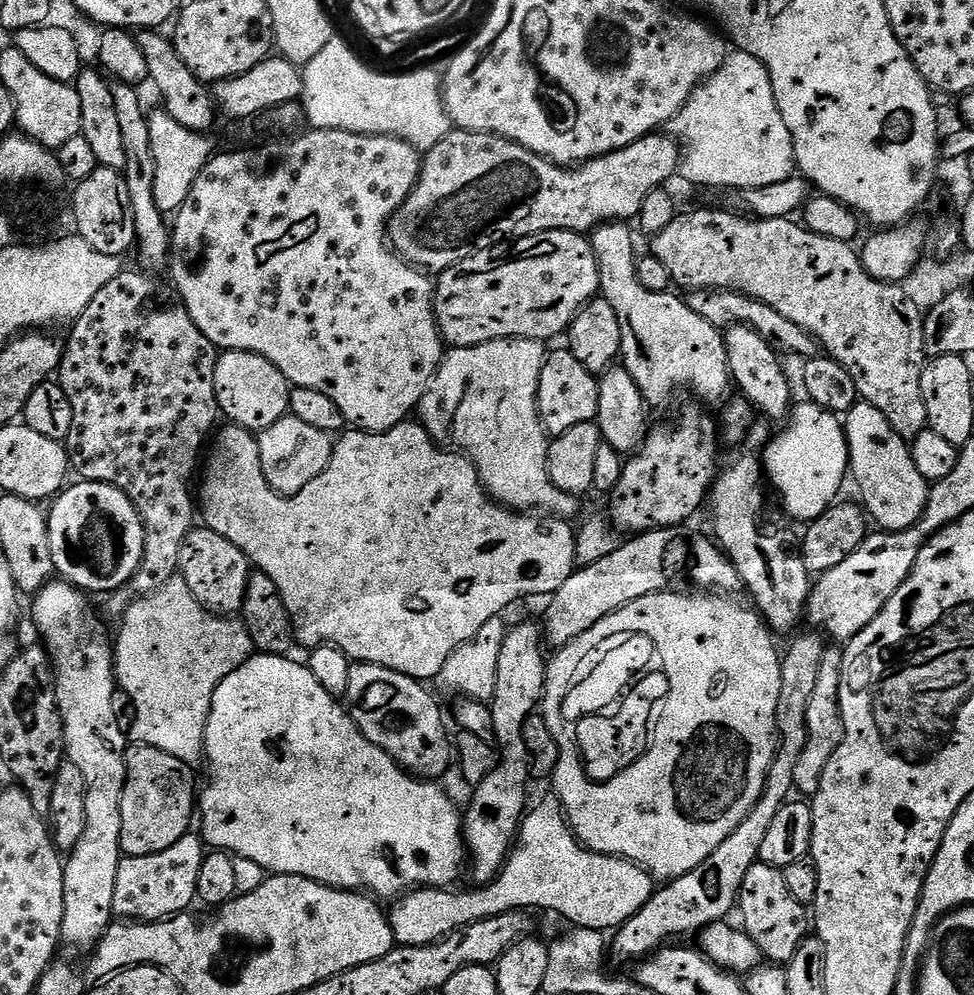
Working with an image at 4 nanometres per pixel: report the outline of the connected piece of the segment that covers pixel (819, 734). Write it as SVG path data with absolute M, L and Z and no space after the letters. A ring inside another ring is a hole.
M836 646L827 647L823 654L814 697L811 698L810 710L807 714L807 746L802 752L797 769L794 770L795 791L806 794L805 797L808 798L816 794L826 763L844 740L844 723L841 720L840 708L841 668L844 654L839 647L836 647L837 649L832 647Z

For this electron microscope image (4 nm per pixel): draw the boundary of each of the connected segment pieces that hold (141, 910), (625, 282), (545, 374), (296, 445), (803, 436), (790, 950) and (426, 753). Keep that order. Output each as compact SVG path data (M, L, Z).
M199 835L184 836L170 850L162 850L158 854L145 856L124 856L118 866L118 879L114 882L114 913L124 922L151 922L153 920L169 920L172 916L187 913L198 897L198 870L202 870L202 862L206 855L206 845Z
M624 222L602 224L590 236L600 279L599 295L606 302L610 302L610 306L614 306L614 314L618 314L618 330L622 332L619 354L622 367L630 374L630 378L634 378L649 409L670 403L676 388L689 388L698 399L705 400L700 401L705 405L716 404L720 399L723 401L729 395L727 392L728 388L730 389L730 373L721 329L710 326L706 318L698 318L698 314L690 310L688 303L681 297L679 300L678 297L672 296L671 291L651 292L638 282L636 260L634 255L632 256L632 232L628 228L631 227Z
M561 350L561 352L549 351L544 357L542 374L538 382L536 405L540 411L542 426L549 437L552 438L566 434L566 430L570 430L570 426L578 426L582 422L593 422L596 419L596 411L598 410L597 377L588 372L586 366L582 366L582 362L578 362L578 358L574 358L572 352L567 350Z
M291 414L278 418L274 426L262 430L256 436L258 458L262 466L262 474L266 478L269 488L277 496L297 496L326 466L330 466L332 457L333 437L322 430L314 430L307 422L301 422Z
M803 403L789 411L782 424L784 429L769 442L762 455L762 468L767 483L776 487L785 510L796 520L811 522L839 497L836 495L844 484L844 476L846 480L849 475L850 465L841 417L817 404Z
M757 862L750 866L746 878L742 878L738 916L739 912L742 930L752 939L754 946L758 946L761 957L781 966L787 965L788 960L794 958L794 950L798 950L810 932L809 909L790 895L783 871L769 864Z
M359 662L352 664L350 670L350 686L348 687L348 694L346 697L346 707L351 715L353 722L358 726L358 730L366 737L370 742L374 742L374 746L381 748L386 754L390 754L390 758L394 758L397 764L404 769L405 772L417 777L417 778L440 778L444 771L448 768L448 763L451 765L454 760L454 748L450 743L450 736L448 740L448 732L444 729L444 716L440 713L440 708L436 705L436 700L427 692L425 685L419 680L410 678L406 674L398 674L394 670L389 668L383 668L377 664L362 664Z

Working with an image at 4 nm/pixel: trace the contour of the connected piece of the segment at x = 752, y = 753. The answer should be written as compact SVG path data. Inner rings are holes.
M646 594L646 598L638 598L626 607L614 610L614 614L606 614L594 622L586 634L578 634L574 642L565 646L562 654L553 655L556 657L547 661L544 680L552 680L552 692L568 692L573 686L568 682L568 668L572 668L580 656L595 657L605 645L615 641L621 634L648 636L656 647L659 667L667 677L674 678L670 693L672 701L668 713L664 715L658 741L652 746L651 755L641 759L641 764L636 762L635 768L627 772L626 778L614 782L614 772L624 768L632 760L633 754L642 750L644 714L654 700L666 692L662 674L642 682L630 696L630 702L626 702L628 709L620 712L623 718L631 712L633 726L624 726L625 723L620 719L588 720L580 728L586 754L580 746L576 750L576 757L572 756L570 750L560 753L550 777L552 788L556 791L553 793L564 809L568 827L591 852L629 860L660 882L677 880L682 874L706 862L706 858L710 858L710 854L714 854L714 850L718 850L718 846L730 838L733 830L760 800L778 743L776 711L778 694L782 690L782 656L779 651L776 653L776 644L772 641L774 636L768 625L751 607L748 608L735 604L732 598L724 594ZM593 784L604 784L605 788L595 789Z

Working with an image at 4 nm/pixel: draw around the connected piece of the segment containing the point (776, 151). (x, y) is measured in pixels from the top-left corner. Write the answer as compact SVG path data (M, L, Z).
M732 50L725 55L715 74L703 80L690 94L686 106L682 106L675 120L671 121L670 128L673 128L671 131L680 145L679 175L684 175L692 184L735 190L761 188L789 180L797 171L794 142L790 138L790 130L786 130L786 122L782 122L778 102L774 102L770 74L758 58L745 52Z

